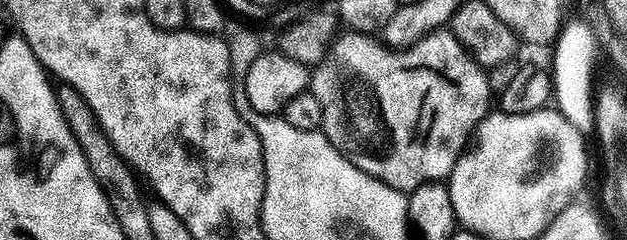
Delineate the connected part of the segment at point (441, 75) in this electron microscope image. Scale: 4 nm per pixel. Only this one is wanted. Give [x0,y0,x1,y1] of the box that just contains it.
[309,29,493,193]

